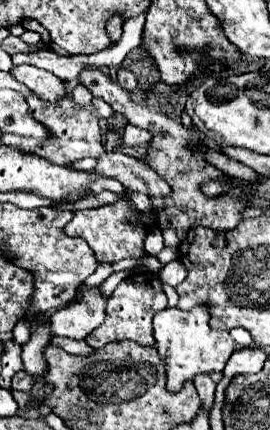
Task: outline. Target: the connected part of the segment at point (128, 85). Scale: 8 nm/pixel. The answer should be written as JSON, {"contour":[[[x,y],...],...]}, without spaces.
{"contour":[[[119,69],[119,73],[117,73],[117,83],[119,83],[125,91],[133,91],[133,89],[137,87],[135,75],[133,75],[131,71],[127,71],[127,69]]]}

